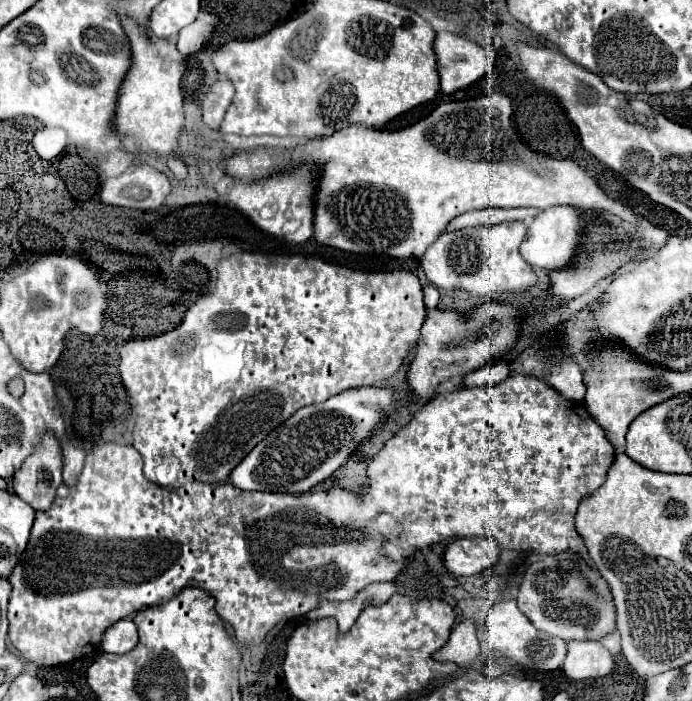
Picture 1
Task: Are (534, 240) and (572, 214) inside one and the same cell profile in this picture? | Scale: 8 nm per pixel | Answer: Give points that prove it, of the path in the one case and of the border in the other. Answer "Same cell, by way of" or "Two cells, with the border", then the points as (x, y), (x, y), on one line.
Same cell, by way of (552, 221)

